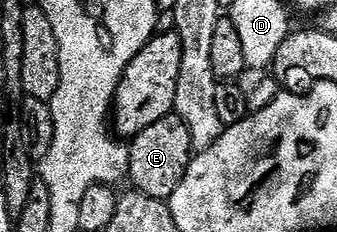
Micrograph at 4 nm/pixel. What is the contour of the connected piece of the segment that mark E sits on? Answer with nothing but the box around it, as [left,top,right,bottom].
[127,113,192,200]

